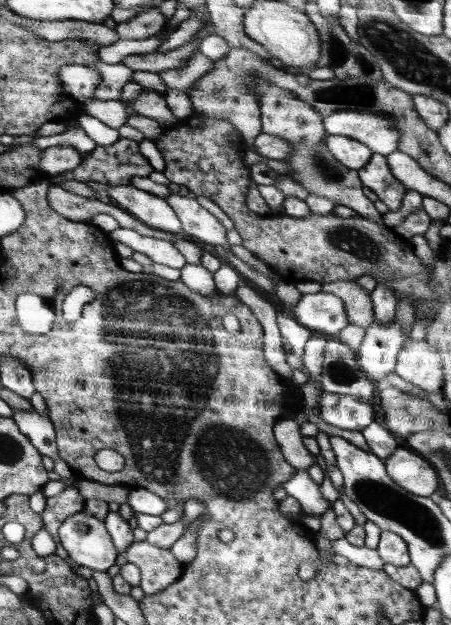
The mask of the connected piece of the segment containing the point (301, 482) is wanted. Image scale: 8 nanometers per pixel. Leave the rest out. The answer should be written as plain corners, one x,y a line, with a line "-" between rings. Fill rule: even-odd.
299,468
297,474
294,474
280,487
283,488
287,495
293,496
301,504
302,512
299,518
303,518
305,515
313,515
320,518
331,507
321,495
321,491
319,491
320,485
311,480
308,471

